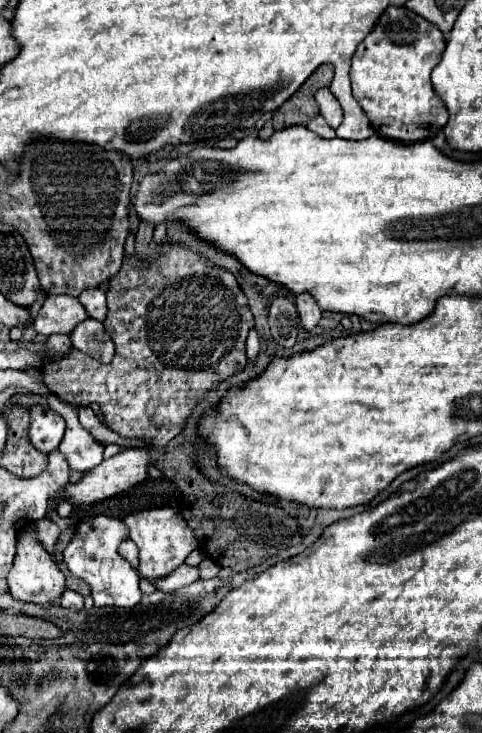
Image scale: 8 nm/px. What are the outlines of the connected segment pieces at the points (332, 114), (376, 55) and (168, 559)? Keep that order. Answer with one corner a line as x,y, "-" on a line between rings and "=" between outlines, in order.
329,88
319,90
319,92
315,94
315,98
317,98
317,104
319,104
319,108
321,108
321,114
323,114
325,120
331,124
331,128
339,128
339,124
341,124
341,120
343,120
343,110
341,110
339,102
335,100
335,96
329,92
=
387,8
351,62
351,88
375,132
397,142
433,138
447,124
447,110
431,86
431,72
445,50
443,34
407,8
=
175,508
141,510
141,512
125,516
123,522
127,524
129,538
139,548
139,566
137,566
137,572
139,572
139,576
143,576
143,578
147,578
151,582
169,576
199,546
197,540
195,540
193,530
187,526
187,522
183,520
183,516

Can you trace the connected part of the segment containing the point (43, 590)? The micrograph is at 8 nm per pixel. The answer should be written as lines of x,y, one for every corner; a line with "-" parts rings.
21,534
17,540
17,556
13,568
7,574
9,592
13,598
33,604
53,604
65,592
65,576
53,562
51,554
43,550
43,546
35,540
35,536

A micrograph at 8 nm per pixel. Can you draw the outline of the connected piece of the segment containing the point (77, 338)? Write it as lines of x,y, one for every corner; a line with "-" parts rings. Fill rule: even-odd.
87,318
71,332
71,342
73,342
73,348
77,348
105,364
111,362
113,352
115,352
113,340
111,340
111,336
107,336
105,326
93,318

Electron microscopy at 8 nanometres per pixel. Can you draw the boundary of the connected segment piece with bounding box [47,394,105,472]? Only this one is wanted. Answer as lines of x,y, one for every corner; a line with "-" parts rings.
51,394
47,398
49,406
59,412
63,416
63,420
67,422
67,428
65,428
65,436
59,444
59,450
67,456
67,462
71,466
71,470
77,470
77,472
89,472
93,470
95,466
101,464
103,460
103,450
105,450
105,444
97,442
93,438
93,434
89,434
79,418
77,418
77,408
59,400
55,394

